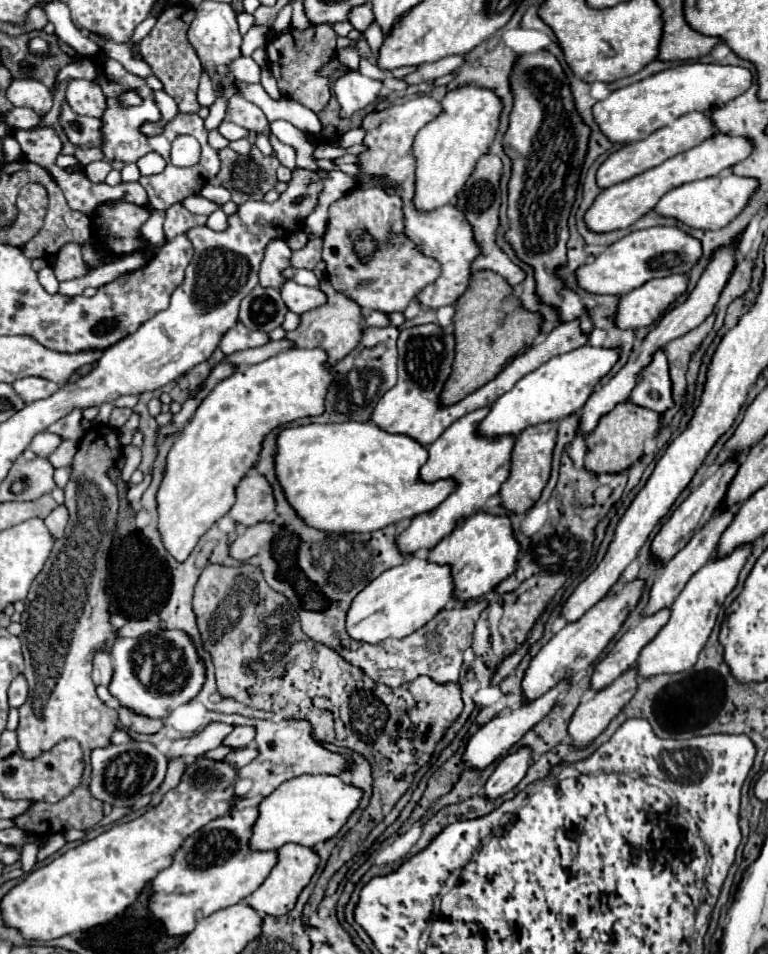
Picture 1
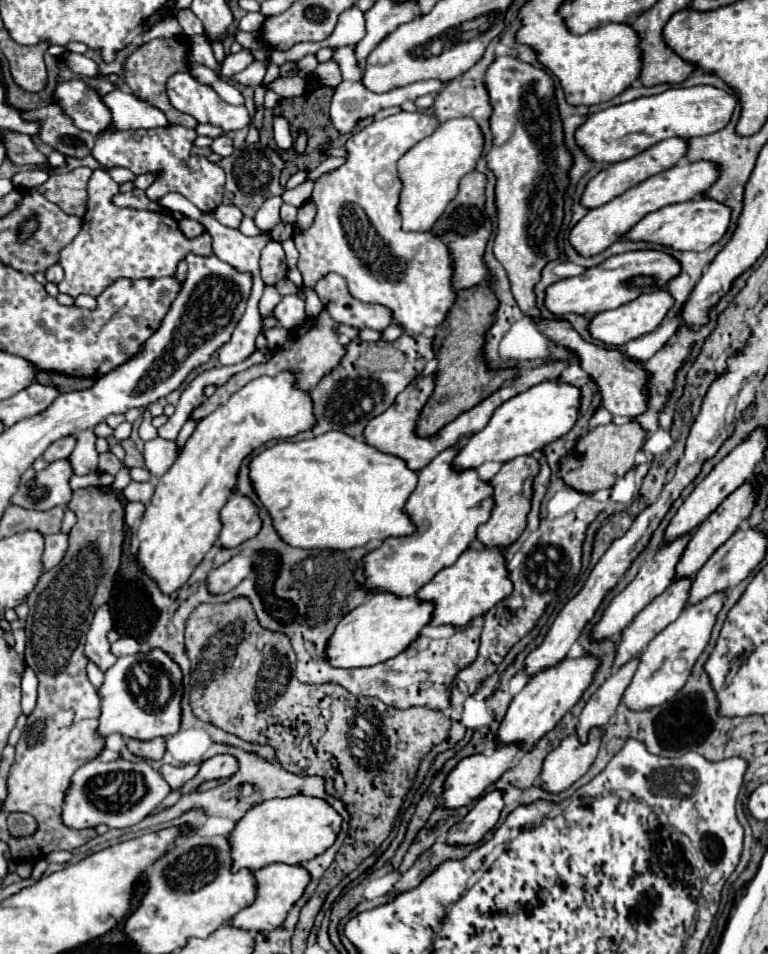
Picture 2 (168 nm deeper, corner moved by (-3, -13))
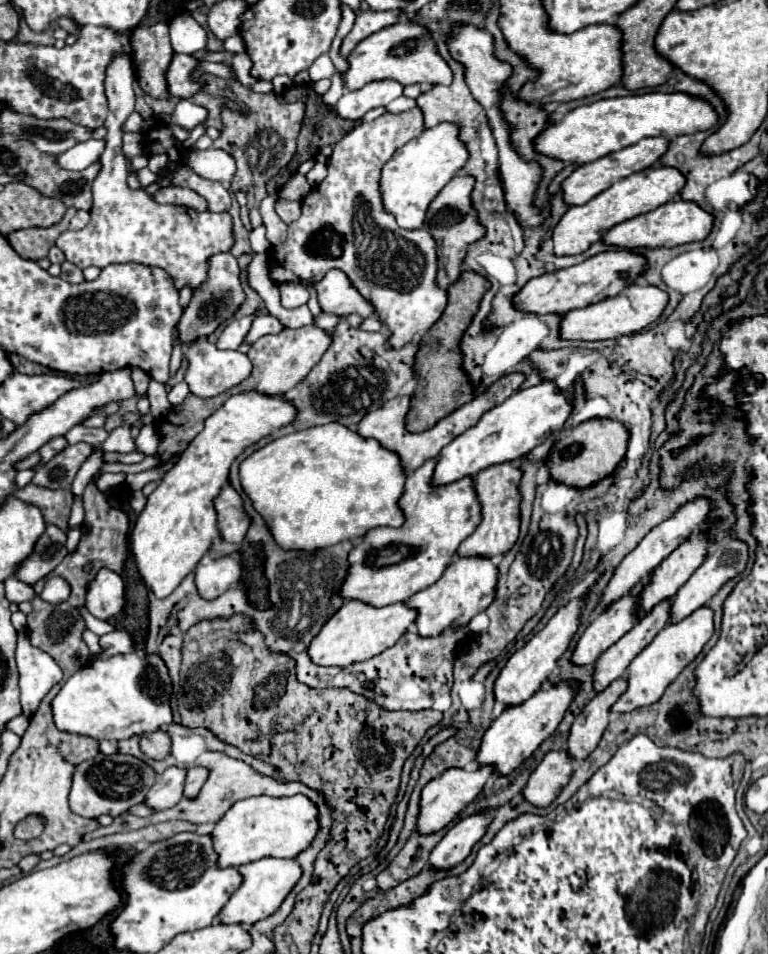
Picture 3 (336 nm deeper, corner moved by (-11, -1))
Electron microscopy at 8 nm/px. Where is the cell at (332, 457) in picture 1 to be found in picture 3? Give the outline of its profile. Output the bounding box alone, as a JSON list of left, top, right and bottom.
[239,422,407,550]

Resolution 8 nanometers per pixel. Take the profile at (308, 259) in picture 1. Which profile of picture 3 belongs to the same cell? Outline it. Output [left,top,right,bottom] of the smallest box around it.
[269,108,447,350]

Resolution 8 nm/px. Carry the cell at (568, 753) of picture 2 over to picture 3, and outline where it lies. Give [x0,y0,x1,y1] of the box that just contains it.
[523,752,573,808]

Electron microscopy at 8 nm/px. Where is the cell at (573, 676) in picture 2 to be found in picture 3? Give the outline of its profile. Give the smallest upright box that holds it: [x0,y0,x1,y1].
[477,684,575,776]

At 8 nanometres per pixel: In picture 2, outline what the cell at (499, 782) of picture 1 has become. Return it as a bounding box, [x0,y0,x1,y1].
[447,790,505,844]

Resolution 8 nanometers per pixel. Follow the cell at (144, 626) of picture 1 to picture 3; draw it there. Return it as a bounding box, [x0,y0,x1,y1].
[93,630,133,660]

